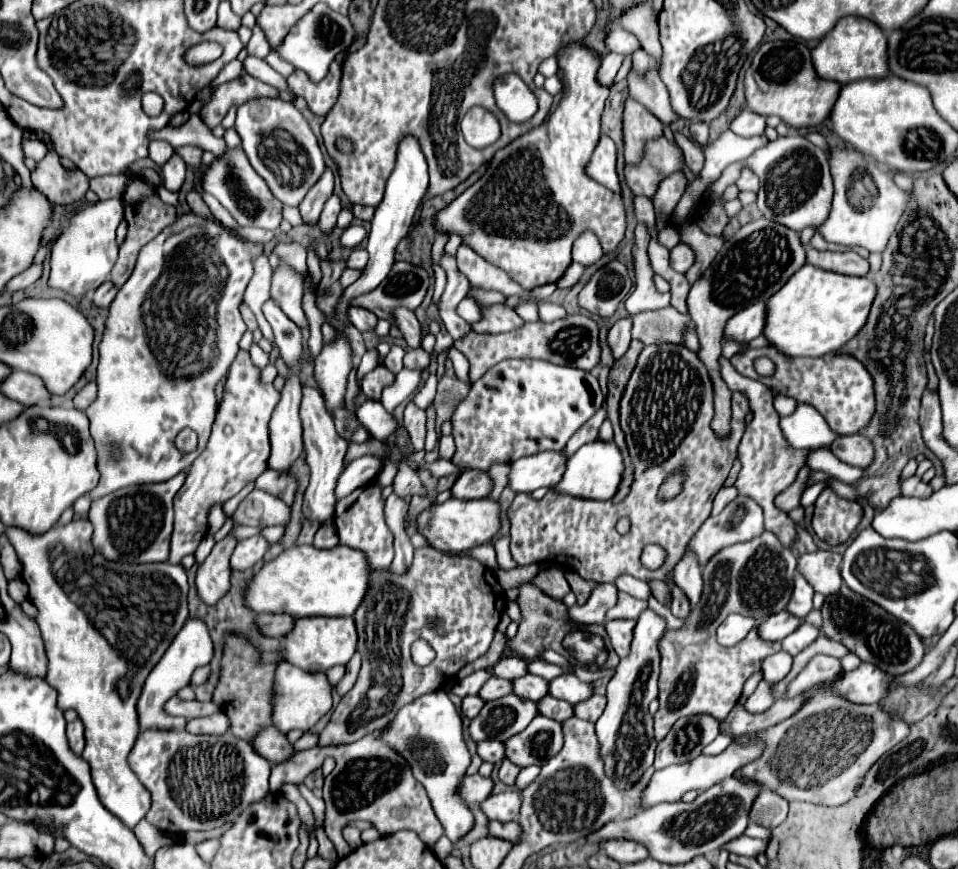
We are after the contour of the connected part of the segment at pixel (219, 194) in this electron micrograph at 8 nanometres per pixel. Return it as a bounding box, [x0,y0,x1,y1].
[203,149,281,231]

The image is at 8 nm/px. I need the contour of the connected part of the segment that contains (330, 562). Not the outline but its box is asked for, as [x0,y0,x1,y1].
[245,545,371,617]

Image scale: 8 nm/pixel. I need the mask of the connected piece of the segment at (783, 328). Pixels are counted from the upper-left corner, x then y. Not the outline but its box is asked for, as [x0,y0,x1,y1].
[765,263,877,357]

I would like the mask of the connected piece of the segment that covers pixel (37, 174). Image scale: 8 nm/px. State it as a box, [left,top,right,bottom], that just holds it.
[31,151,89,205]

